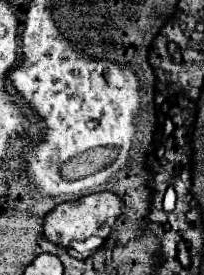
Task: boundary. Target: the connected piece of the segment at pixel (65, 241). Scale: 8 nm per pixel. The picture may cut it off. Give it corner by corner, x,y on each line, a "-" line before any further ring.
93,193
81,199
73,199
73,201
65,201
61,205
57,205
51,213
47,213
45,217
45,237
53,243
59,243
63,247
71,247
73,241
87,241
91,237
99,237
101,241
107,239
113,233
113,225
117,223
117,219
123,215
125,203
119,195
115,193

